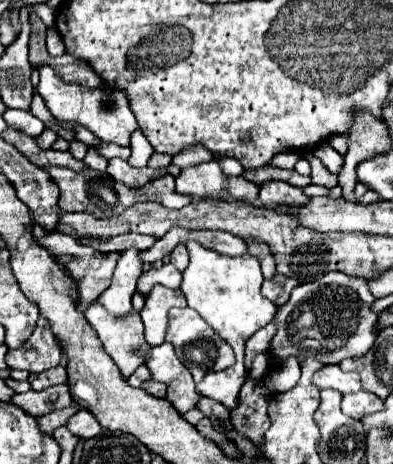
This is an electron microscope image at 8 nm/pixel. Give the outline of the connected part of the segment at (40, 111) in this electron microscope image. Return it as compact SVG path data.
M36 88L34 89L34 95L30 106L30 111L34 116L36 116L44 123L52 122L52 120L56 120L52 116L48 108L46 108L45 102L37 92Z

